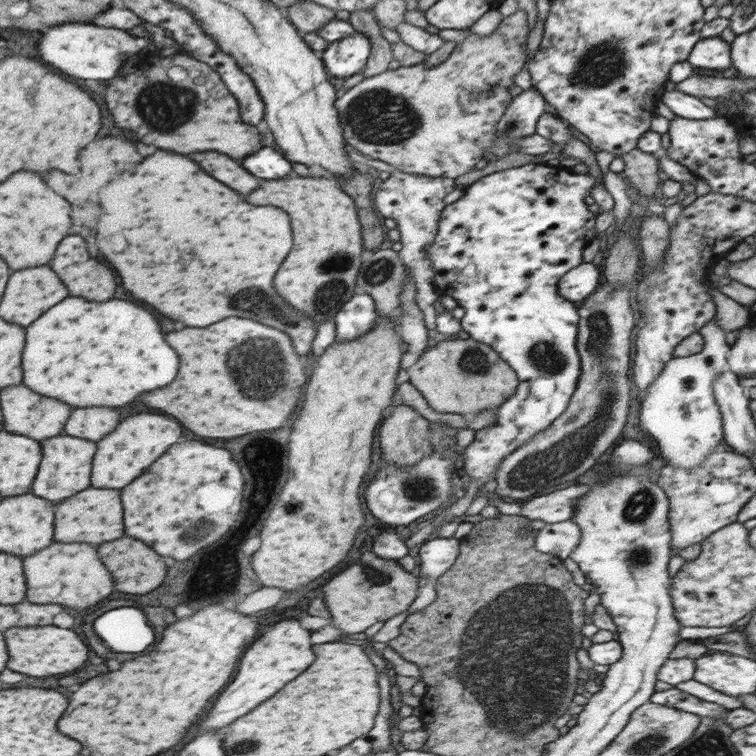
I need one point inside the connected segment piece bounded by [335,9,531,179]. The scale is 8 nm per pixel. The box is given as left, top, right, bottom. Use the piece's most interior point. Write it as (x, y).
(439, 121)

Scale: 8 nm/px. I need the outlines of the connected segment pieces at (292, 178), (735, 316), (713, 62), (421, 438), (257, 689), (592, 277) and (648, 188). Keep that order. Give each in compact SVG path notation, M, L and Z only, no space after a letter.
M295 173L288 175L284 180L266 180L260 188L248 194L246 200L256 206L266 206L266 204L278 206L286 210L292 220L294 248L274 278L274 288L278 290L278 294L294 308L316 318L317 326L322 321L333 319L340 307L358 293L356 278L360 272L364 250L362 227L354 200L343 191L337 180L324 177L304 177Z
M713 286L708 287L708 292L717 306L716 324L725 333L732 332L732 330L742 330L743 326L748 324L752 317L749 307L728 298Z
M720 35L700 39L689 54L687 61L694 68L704 70L728 70L732 67L731 44Z
M402 404L392 408L380 428L382 461L405 467L432 454L429 423L411 406Z
M284 620L274 624L246 650L240 662L240 676L236 676L232 684L220 694L214 708L210 710L210 716L206 716L204 722L200 722L200 732L226 730L241 716L248 714L252 708L262 704L274 692L280 692L280 688L284 688L296 676L300 676L314 662L314 658L316 656L310 644L310 632L298 620Z
M583 263L568 271L558 282L558 294L564 300L586 300L600 286L600 270L592 263Z
M636 146L621 157L625 164L622 173L631 180L641 195L646 195L647 199L654 197L660 186L660 167L656 154L644 152Z

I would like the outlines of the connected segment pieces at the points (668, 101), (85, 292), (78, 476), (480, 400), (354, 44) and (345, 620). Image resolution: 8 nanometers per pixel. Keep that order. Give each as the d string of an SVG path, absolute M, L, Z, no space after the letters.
M676 88L670 92L665 91L659 100L664 102L675 115L682 118L700 120L718 116L714 108L702 103L698 97L686 94Z
M80 236L64 238L64 246L60 246L60 254L56 254L52 270L68 282L72 296L106 302L116 292L116 274L112 274L108 266L96 262L96 258L88 256L86 242Z
M60 436L60 438L42 440L41 445L44 458L42 458L40 472L37 472L31 493L54 502L56 506L91 486L92 460L94 460L94 452L96 452L94 442L74 438L74 436Z
M449 337L444 341L440 341L440 343L434 347L428 347L426 353L418 359L416 364L410 366L406 371L410 375L409 381L425 396L427 404L430 405L432 410L435 410L436 412L450 412L450 414L461 414L466 418L471 418L474 414L490 410L491 408L499 408L503 402L506 402L514 393L517 392L517 386L519 385L519 378L517 377L516 371L504 362L504 360L500 359L500 355L496 354L496 351L492 350L490 346L484 345L471 337L469 339Z
M356 31L346 38L329 43L320 54L325 69L336 78L348 78L360 73L371 53L368 35Z
M364 552L360 562L334 576L322 588L322 592L332 614L332 622L344 634L363 634L372 624L386 622L407 610L417 597L418 583L418 574L405 571L399 561L380 558L373 552Z

